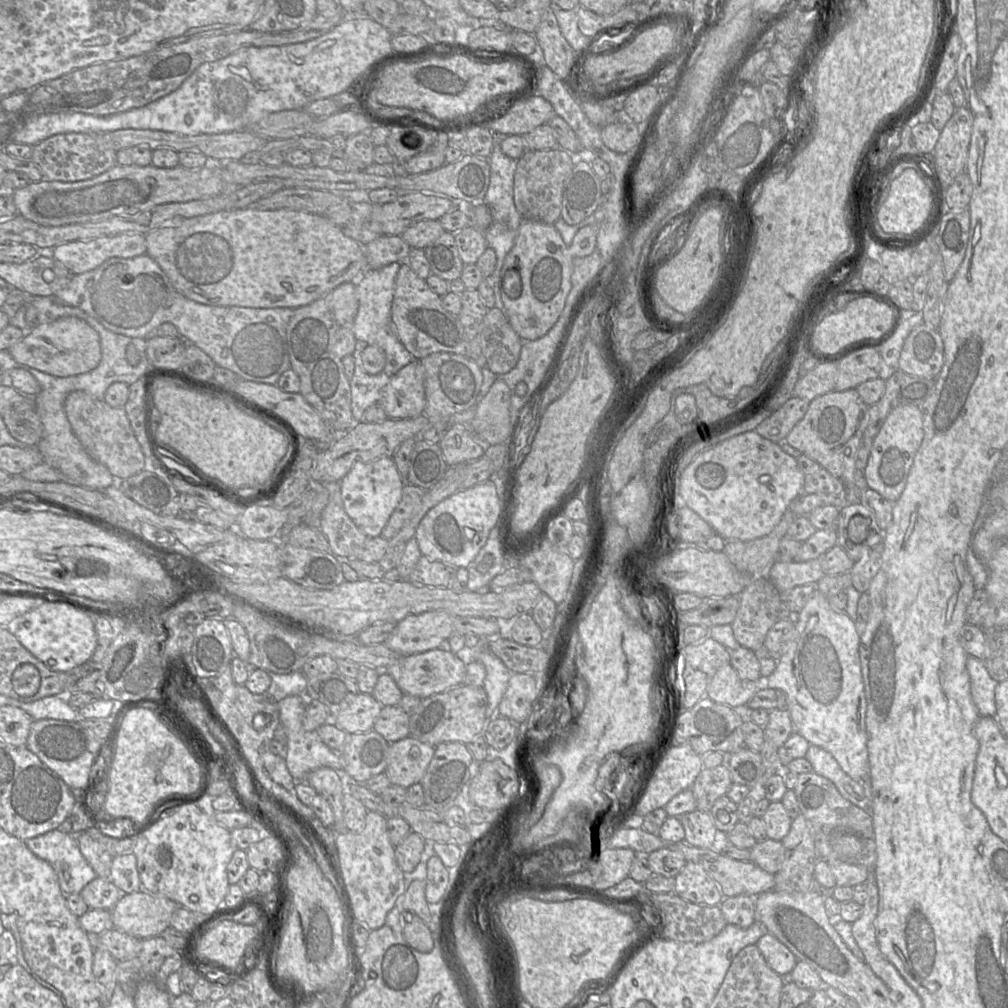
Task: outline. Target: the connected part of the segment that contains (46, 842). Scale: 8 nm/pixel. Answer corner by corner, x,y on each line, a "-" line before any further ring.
55,829
25,843
34,855
52,866
65,895
80,894
97,877
82,855
75,835

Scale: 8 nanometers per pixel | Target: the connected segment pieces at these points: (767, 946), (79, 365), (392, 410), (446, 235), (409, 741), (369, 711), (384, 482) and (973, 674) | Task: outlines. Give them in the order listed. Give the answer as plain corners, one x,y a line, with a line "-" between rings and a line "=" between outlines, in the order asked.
770,933
763,935
756,946
769,967
779,975
791,973
798,961
795,955
=
74,316
62,317
36,326
12,345
8,352
16,362
56,377
69,377
89,372
96,368
101,360
98,333
84,320
=
413,359
394,374
376,403
389,419
408,419
423,414
426,399
421,361
=
444,231
424,248
424,252
432,274
446,281
460,278
464,263
459,256
454,233
=
412,736
390,743
384,772
391,784
409,788
419,783
434,755
434,749
=
359,693
349,706
335,717
335,725
349,734
372,730
383,706
371,695
=
382,457
371,462
356,462
340,481
344,510
368,538
380,536
401,500
404,485
392,457
=
967,656
966,669
970,678
970,692
980,717
995,717
995,688
998,684
988,673
983,660

